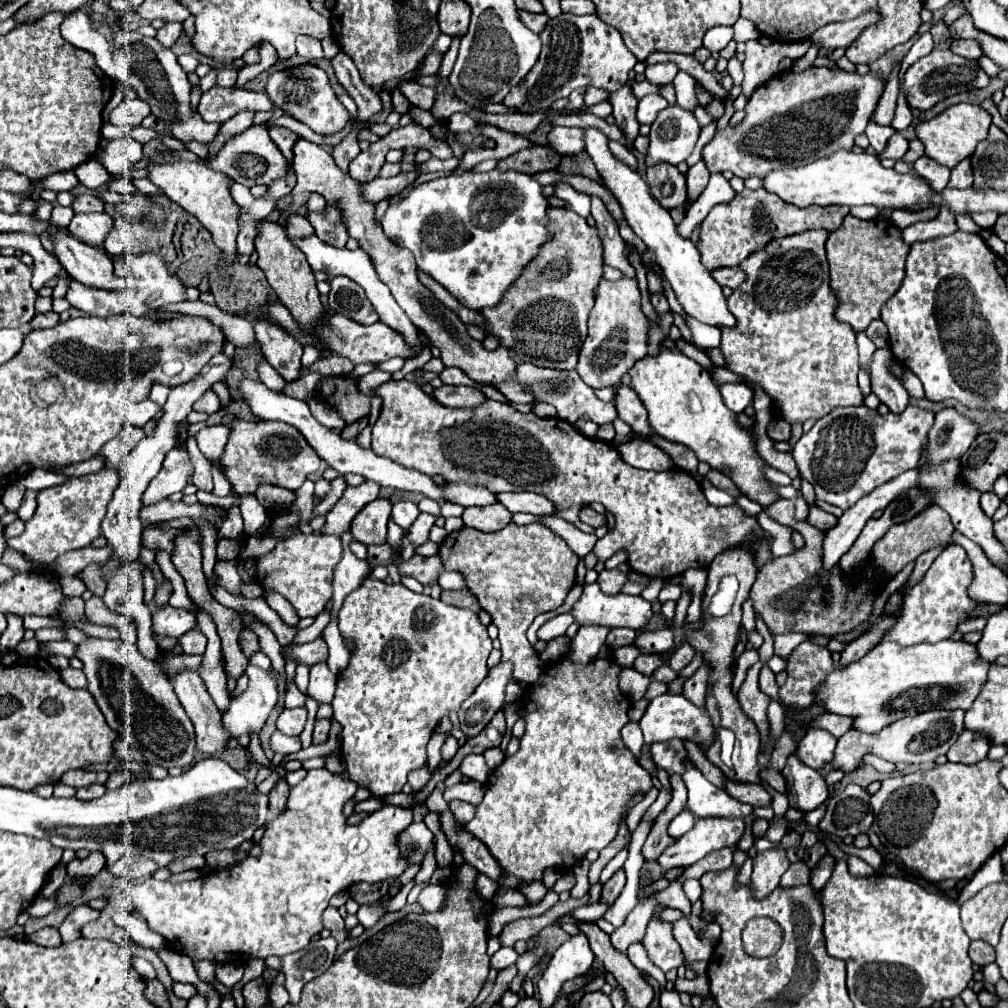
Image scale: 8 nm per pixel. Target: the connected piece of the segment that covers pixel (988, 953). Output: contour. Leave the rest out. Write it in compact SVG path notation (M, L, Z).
M980 940L972 941L968 951L974 965L984 967L994 961L994 948L988 943Z

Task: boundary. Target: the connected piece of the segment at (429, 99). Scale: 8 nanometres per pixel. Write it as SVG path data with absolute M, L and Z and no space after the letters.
M400 81L400 91L414 107L424 109L424 111L432 109L437 96L436 89L424 87L416 81Z

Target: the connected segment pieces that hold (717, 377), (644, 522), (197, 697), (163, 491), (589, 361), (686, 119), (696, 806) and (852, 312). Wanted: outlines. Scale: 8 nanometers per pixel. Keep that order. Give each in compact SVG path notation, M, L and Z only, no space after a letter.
M714 367L714 371L712 371L712 377L714 377L714 381L716 383L730 383L730 381L740 381L742 377L738 375L736 377L736 373L732 373L730 369L726 369L726 367Z
M406 379L384 383L376 389L374 395L382 397L382 411L372 429L372 449L378 455L396 461L398 465L426 475L440 473L446 481L470 481L474 485L486 485L486 489L494 489L494 493L534 491L550 497L550 501L554 501L560 509L568 509L582 501L602 503L608 511L614 513L616 525L594 547L594 553L600 561L608 561L612 553L626 549L628 565L636 573L646 577L672 579L690 567L706 569L716 555L734 547L750 547L758 569L762 569L764 563L772 559L768 535L758 525L756 515L746 515L738 505L712 507L706 501L700 485L682 469L670 469L662 473L634 469L620 459L618 451L610 443L584 437L576 427L572 427L568 421L562 421L560 417L540 419L534 413L524 415L506 403L490 399L472 409L444 409L444 405L438 405L416 383Z
M182 671L178 675L168 675L174 691L194 723L196 729L196 747L204 755L224 751L230 741L230 731L222 725L222 715L214 705L212 697L206 691L204 681L198 671Z
M174 447L166 455L164 467L160 469L160 473L148 483L148 487L142 495L142 505L154 505L156 501L170 497L172 493L184 491L186 477L190 477L192 471L194 471L194 467L190 465L186 447L182 447L182 449Z
M634 279L600 281L596 305L588 319L588 337L582 343L576 371L582 381L592 389L618 385L628 369L646 357L648 317L640 309L640 289Z
M670 105L650 125L650 147L646 151L646 167L660 163L678 165L686 161L700 135L700 125L694 113L684 111L678 105Z
M688 761L684 783L688 787L688 809L696 817L720 817L720 819L742 819L752 813L752 807L736 801L726 791L714 787L704 779L700 769Z
M846 215L844 223L830 233L826 251L830 265L830 289L838 299L836 319L848 323L854 333L866 331L874 319L880 319L882 307L902 285L910 245L904 243L902 231L892 221L862 221Z

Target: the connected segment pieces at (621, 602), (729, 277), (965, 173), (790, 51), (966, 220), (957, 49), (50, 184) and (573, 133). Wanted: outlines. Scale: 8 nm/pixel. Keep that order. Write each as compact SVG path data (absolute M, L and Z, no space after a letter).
M586 583L580 601L572 607L578 625L604 625L604 627L630 627L644 629L652 619L650 603L642 597L618 593L606 597L596 583Z
M734 267L734 269L718 269L718 271L712 273L712 277L722 287L730 287L730 289L738 289L738 285L742 285L746 281L746 273L740 267Z
M966 159L966 161L962 161L960 165L956 165L952 169L948 187L952 187L952 189L968 189L970 185L972 185L972 169L970 169L970 159Z
M810 39L804 41L774 41L764 47L758 41L746 43L746 59L744 59L744 83L742 89L750 97L754 89L766 83L774 73L778 73L778 65L784 57L800 59L810 47Z
M959 215L956 217L956 224L960 231L980 234L982 229L974 223L974 221L965 215Z
M954 39L950 49L954 53L960 53L962 57L970 57L970 59L978 59L984 55L984 51L976 39Z
M60 171L56 175L50 175L42 180L41 183L32 183L32 190L35 190L37 187L41 189L56 191L70 191L78 185L78 177L74 175L74 171Z
M554 127L548 135L548 145L556 149L560 155L580 153L582 151L582 129L568 129L568 127Z

